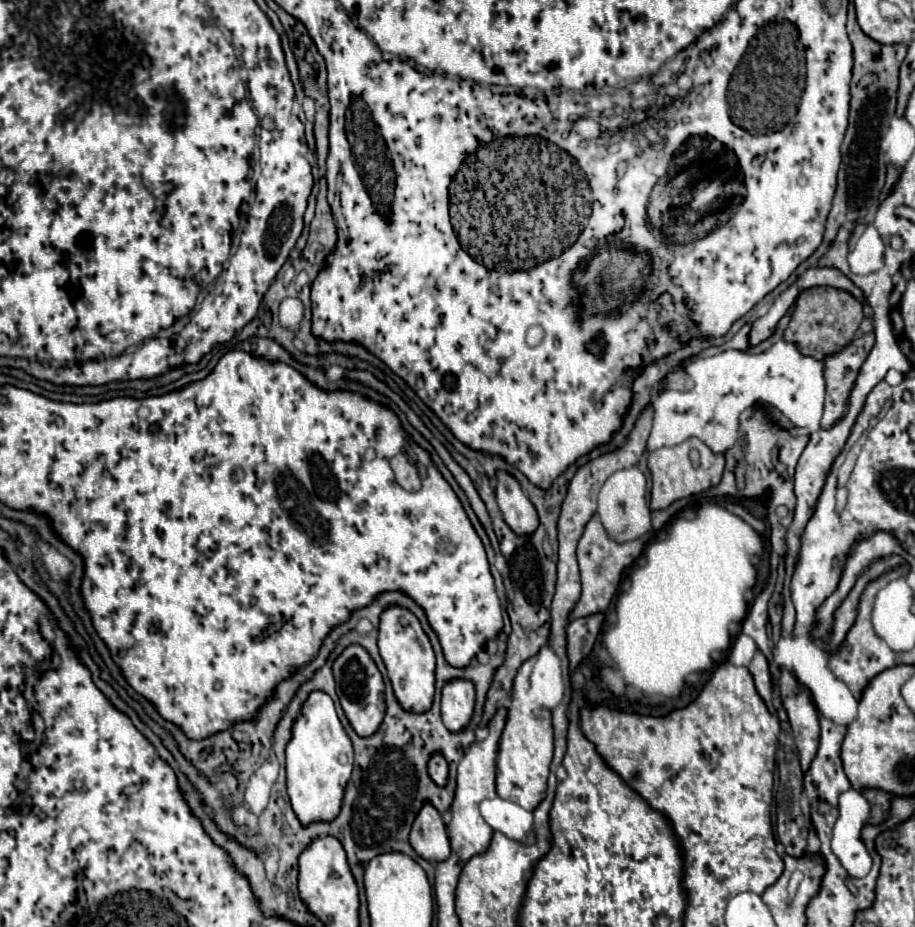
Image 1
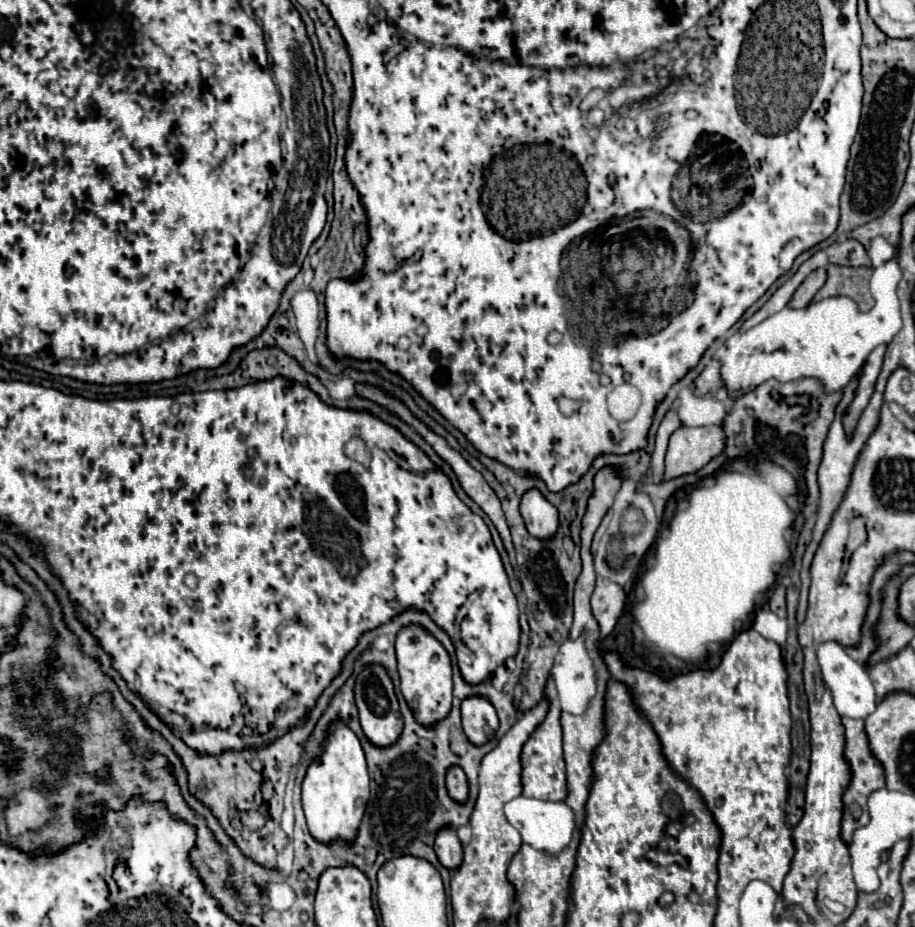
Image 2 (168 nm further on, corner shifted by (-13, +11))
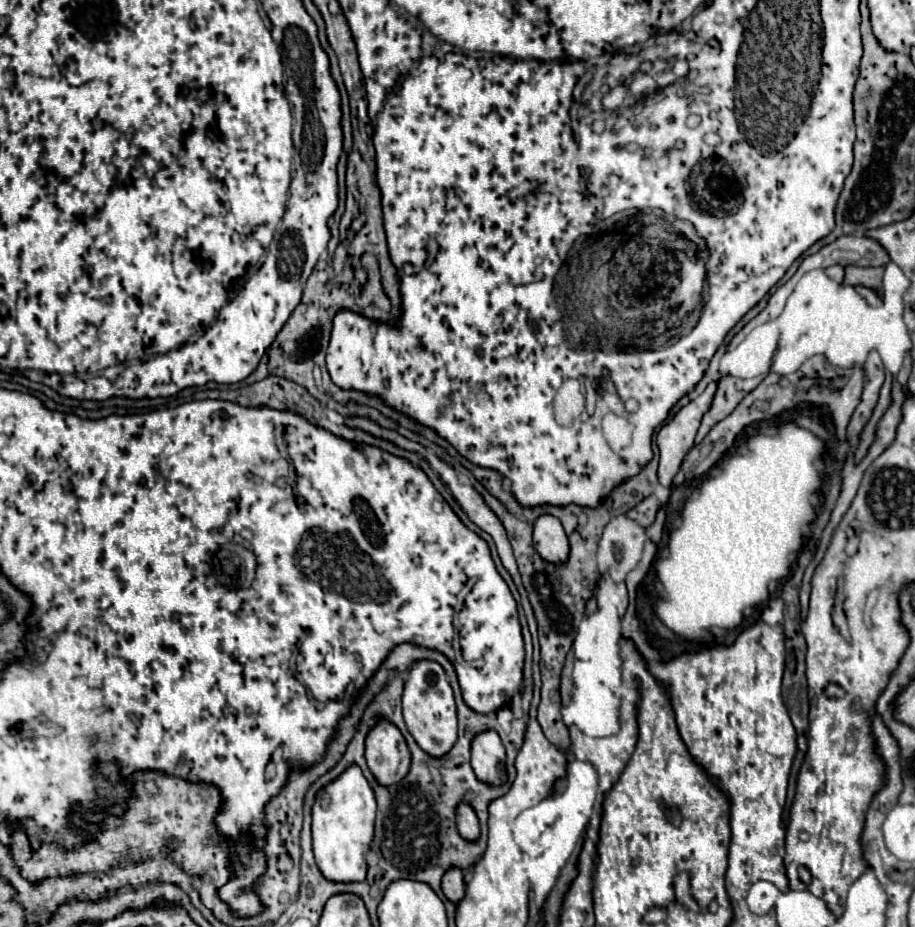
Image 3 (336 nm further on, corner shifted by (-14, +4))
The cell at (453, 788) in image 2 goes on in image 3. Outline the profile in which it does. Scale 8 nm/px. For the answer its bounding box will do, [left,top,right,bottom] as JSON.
[456,803,480,841]

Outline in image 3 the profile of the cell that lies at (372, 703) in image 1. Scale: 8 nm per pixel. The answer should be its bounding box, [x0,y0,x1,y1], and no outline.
[366,721,410,785]

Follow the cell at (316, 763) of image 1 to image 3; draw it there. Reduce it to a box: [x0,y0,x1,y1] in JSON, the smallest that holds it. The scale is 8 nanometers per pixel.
[312,765,376,883]

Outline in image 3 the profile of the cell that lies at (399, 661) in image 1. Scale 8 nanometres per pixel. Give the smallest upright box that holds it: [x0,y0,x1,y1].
[402,661,458,759]

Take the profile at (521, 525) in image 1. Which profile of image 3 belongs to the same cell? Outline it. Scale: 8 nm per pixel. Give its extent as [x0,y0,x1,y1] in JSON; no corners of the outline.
[534,515,568,563]

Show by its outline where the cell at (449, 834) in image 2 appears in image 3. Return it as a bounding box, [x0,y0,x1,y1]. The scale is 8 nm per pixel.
[442,869,464,903]

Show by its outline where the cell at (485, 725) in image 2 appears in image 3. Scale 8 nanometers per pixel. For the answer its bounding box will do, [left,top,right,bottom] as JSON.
[472,731,504,783]

